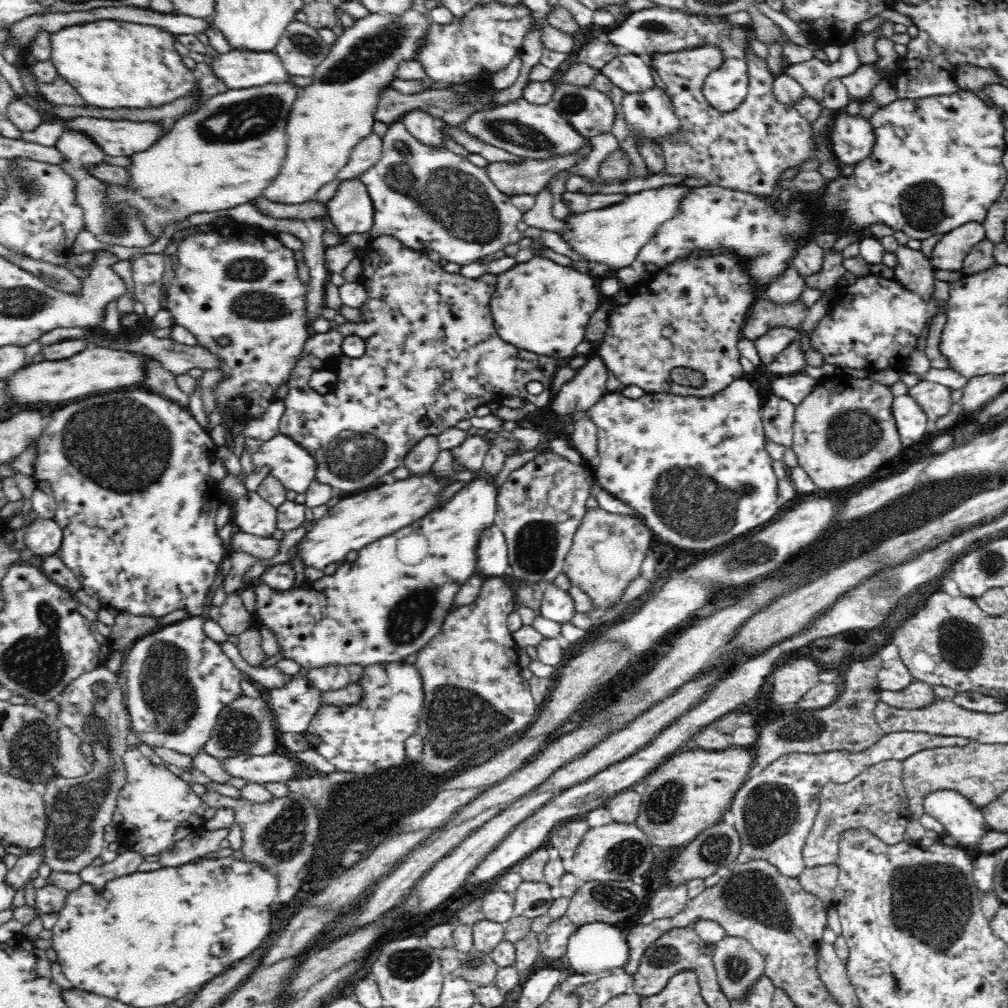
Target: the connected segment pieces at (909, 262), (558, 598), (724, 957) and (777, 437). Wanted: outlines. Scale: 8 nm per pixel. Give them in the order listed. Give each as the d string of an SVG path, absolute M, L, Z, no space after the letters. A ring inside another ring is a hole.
M899 246L895 254L898 266L894 268L894 280L928 302L934 292L935 269L932 262L922 252L910 250L906 246Z
M551 582L543 592L539 614L559 623L568 622L576 613L573 601L568 591Z
M726 935L714 944L718 982L729 1000L744 998L745 990L764 973L763 956L744 938Z
M767 394L761 408L761 423L770 442L790 447L793 443L793 424L796 405L782 396Z

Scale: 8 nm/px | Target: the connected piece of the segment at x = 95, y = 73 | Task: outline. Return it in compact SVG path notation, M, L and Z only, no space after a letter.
M96 20L71 24L50 35L50 59L87 106L146 108L162 106L195 88L197 72L184 65L174 47L176 36L156 26Z

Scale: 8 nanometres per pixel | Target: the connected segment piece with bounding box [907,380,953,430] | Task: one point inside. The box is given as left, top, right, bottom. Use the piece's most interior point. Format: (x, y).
(935, 399)

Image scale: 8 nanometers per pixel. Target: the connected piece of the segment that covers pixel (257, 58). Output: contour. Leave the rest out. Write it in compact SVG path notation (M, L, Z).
M233 48L213 57L210 68L230 89L289 82L290 78L275 50Z

